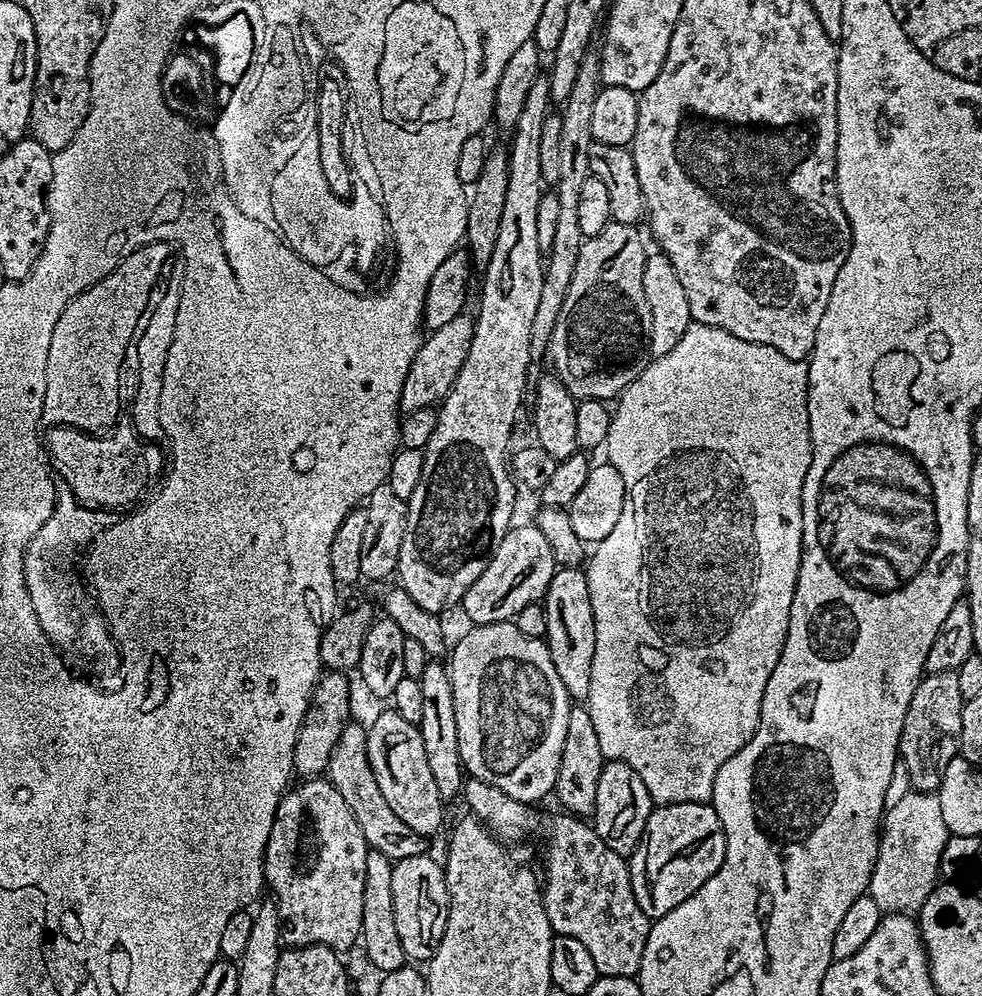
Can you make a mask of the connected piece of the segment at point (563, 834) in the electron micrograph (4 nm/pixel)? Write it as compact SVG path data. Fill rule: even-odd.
M571 814L552 816L544 824L542 891L553 933L578 938L594 957L601 976L635 977L650 921L634 898L625 857L614 854L587 819Z

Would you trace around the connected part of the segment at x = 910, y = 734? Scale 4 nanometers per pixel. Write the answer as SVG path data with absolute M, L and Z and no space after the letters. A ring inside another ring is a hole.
M930 672L917 680L914 698L910 698L910 706L906 710L906 718L902 722L898 760L908 771L908 780L917 792L935 793L940 787L940 776L946 766L958 755L960 747L960 731L962 730L962 710L964 709L962 690L958 687L958 674L954 672Z

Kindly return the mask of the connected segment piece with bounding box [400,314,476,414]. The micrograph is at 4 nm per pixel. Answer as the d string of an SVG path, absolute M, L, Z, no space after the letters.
M468 314L456 316L446 326L429 331L423 337L418 354L414 354L414 362L406 374L406 382L400 395L400 412L407 414L415 408L431 408L439 405L454 386L458 378L458 370L462 370L462 362L466 362L466 354L470 350L470 342L476 325Z

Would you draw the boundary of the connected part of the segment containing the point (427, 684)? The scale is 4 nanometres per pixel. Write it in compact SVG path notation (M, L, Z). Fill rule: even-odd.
M436 658L429 659L426 670L418 678L422 686L422 722L419 724L422 734L422 746L426 746L426 762L430 762L430 775L438 786L438 794L445 802L461 792L466 784L466 773L463 764L460 763L460 751L458 750L458 726L454 722L454 690L452 678L447 667L440 665Z

